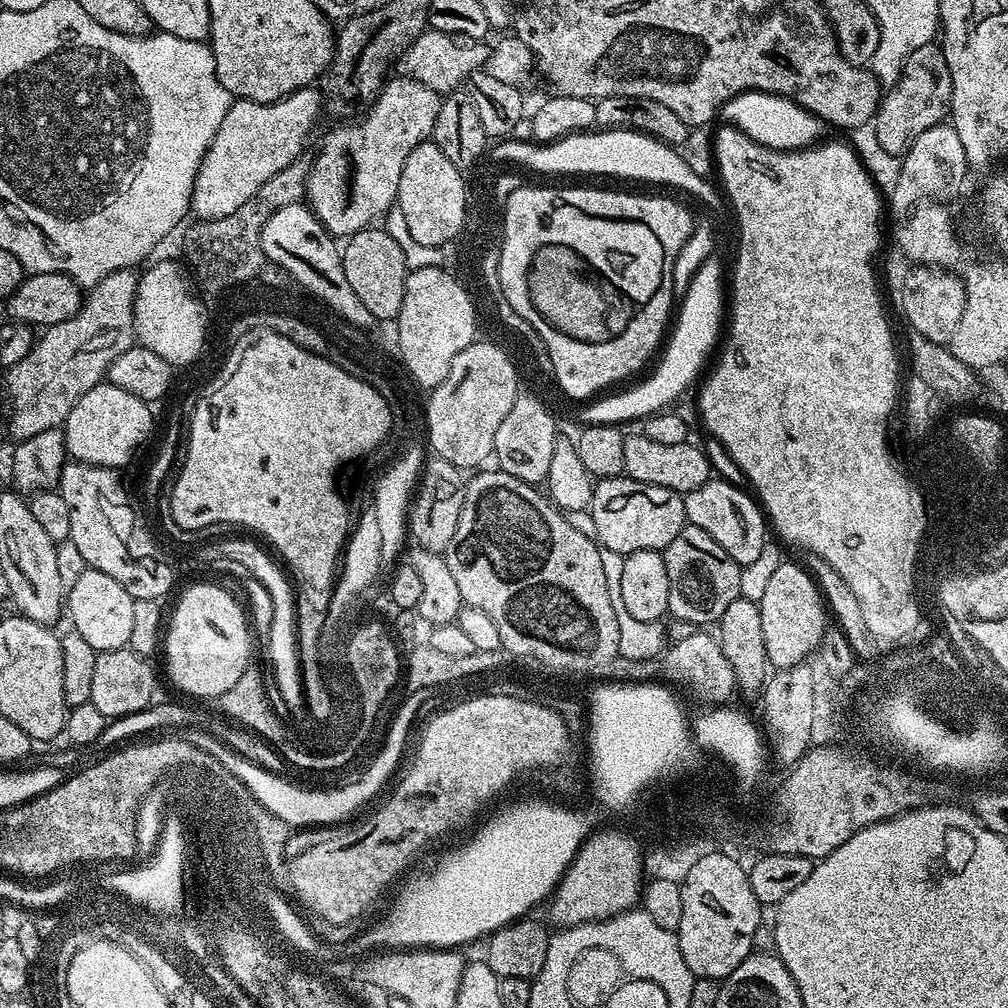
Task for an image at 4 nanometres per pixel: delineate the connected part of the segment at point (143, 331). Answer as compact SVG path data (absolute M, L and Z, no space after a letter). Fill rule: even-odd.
M172 260L149 263L139 273L136 281L134 322L139 343L154 350L158 358L173 366L191 366L201 359L204 335L208 332L208 320L198 297L192 293L189 277Z

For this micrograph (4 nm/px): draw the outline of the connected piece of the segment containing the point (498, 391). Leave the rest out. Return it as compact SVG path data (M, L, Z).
M473 342L450 362L450 374L442 378L438 387L431 389L426 396L426 444L432 448L437 457L452 462L463 470L476 470L484 459L493 455L494 434L498 434L498 426L502 426L502 418L510 414L510 406L514 406L513 374L508 360L501 356L496 348L488 345L477 345Z

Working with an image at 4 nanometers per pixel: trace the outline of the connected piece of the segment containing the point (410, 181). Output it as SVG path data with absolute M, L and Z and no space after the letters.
M425 142L410 150L410 158L406 158L406 166L402 166L402 178L398 186L396 204L406 217L406 226L410 235L422 246L440 248L440 242L452 237L460 226L463 216L463 188L460 177L453 171L453 163L438 146Z

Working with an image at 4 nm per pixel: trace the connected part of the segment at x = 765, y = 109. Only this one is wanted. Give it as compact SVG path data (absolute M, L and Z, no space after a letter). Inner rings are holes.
M746 91L736 95L723 105L720 116L722 120L725 119L727 125L739 129L756 144L780 151L809 147L821 137L819 134L824 130L823 121L798 106L793 100L764 91Z

